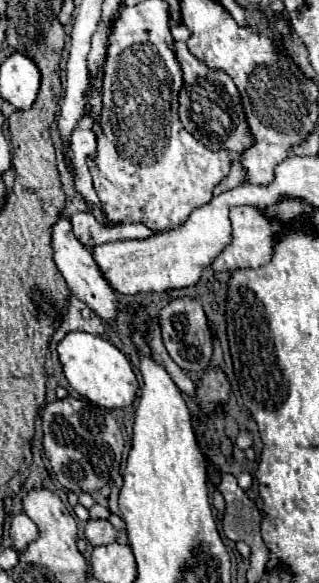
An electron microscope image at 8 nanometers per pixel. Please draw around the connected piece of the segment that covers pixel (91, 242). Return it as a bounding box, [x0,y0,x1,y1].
[71,213,153,247]

